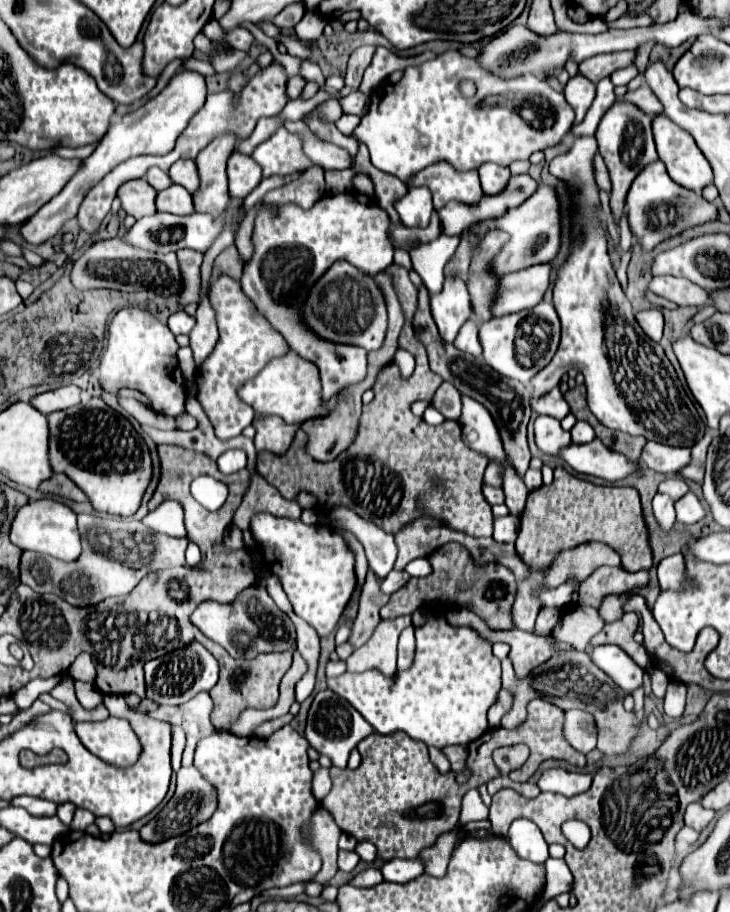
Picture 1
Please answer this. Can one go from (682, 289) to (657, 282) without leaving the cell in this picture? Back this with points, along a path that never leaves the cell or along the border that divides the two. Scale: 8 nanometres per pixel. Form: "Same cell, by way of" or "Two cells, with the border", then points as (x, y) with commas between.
Same cell, by way of (669, 291)

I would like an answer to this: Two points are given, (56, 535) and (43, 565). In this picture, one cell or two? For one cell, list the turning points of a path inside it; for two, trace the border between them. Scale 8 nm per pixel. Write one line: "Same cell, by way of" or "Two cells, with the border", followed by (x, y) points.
Two cells, with the border (23, 551), (39, 552), (45, 555), (54, 556), (54, 558), (65, 561), (77, 560), (81, 554), (81, 538), (77, 529), (76, 514)

